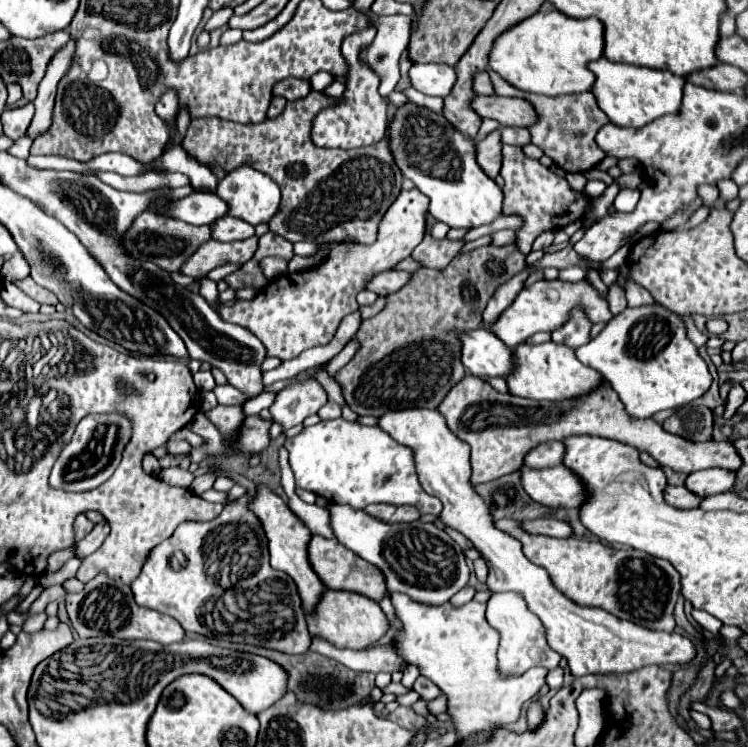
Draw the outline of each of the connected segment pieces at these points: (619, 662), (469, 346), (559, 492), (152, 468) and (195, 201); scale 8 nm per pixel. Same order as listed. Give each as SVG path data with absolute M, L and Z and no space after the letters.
M437 409L389 411L387 415L381 415L377 419L377 427L389 433L397 443L413 449L421 487L443 503L441 521L467 535L467 539L473 541L475 549L485 559L489 567L487 587L493 593L515 591L525 599L527 609L543 621L547 629L547 641L553 647L553 651L567 659L573 677L583 677L589 673L621 675L637 671L647 665L667 665L667 663L685 665L695 657L693 643L679 633L653 631L643 625L623 621L599 607L581 607L567 599L561 591L557 591L547 571L525 559L521 543L493 525L489 507L475 493L469 481L471 479L469 447L465 441L457 439L449 431L443 415Z
M479 327L475 331L459 333L461 363L477 377L507 377L515 367L513 351L499 341L491 331Z
M523 465L519 471L527 495L545 507L551 509L581 507L583 499L587 497L583 483L563 465L547 469L531 469Z
M147 453L143 458L143 470L147 475L153 475L153 477L159 477L159 473L161 473L161 465L151 453Z
M197 191L185 199L171 203L163 213L173 219L183 219L191 225L211 225L217 219L225 217L229 213L229 207L223 199L219 199L219 195Z

